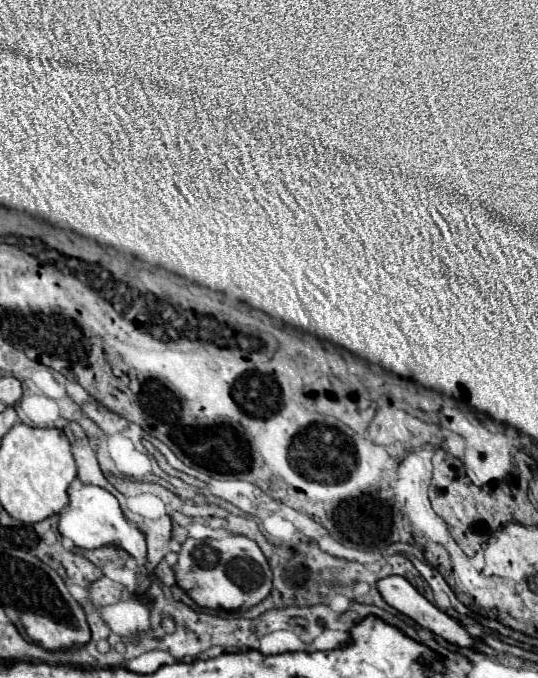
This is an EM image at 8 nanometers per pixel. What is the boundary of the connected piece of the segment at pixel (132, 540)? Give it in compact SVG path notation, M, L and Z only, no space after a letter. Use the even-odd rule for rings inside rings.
M98 485L70 487L70 503L60 511L60 535L70 539L80 549L98 549L102 545L116 545L128 551L138 563L146 563L146 541L144 533L126 519L118 499Z

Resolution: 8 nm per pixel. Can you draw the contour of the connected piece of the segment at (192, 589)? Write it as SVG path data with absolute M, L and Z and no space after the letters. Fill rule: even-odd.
M228 535L222 539L186 539L178 553L178 563L174 565L174 571L176 571L178 585L186 589L188 595L200 607L208 607L208 609L218 609L218 607L228 609L228 611L250 609L258 605L262 599L266 599L272 589L272 573L270 573L270 565L264 553L252 539L242 537L242 535Z

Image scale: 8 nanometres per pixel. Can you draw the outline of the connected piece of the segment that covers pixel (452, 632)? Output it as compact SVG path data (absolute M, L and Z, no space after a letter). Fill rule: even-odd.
M400 575L384 577L376 581L376 589L390 607L412 617L418 625L434 631L436 635L444 637L454 645L474 647L474 639L468 635L468 631L458 621L448 617L444 611L434 607L434 603L420 595L404 577Z

